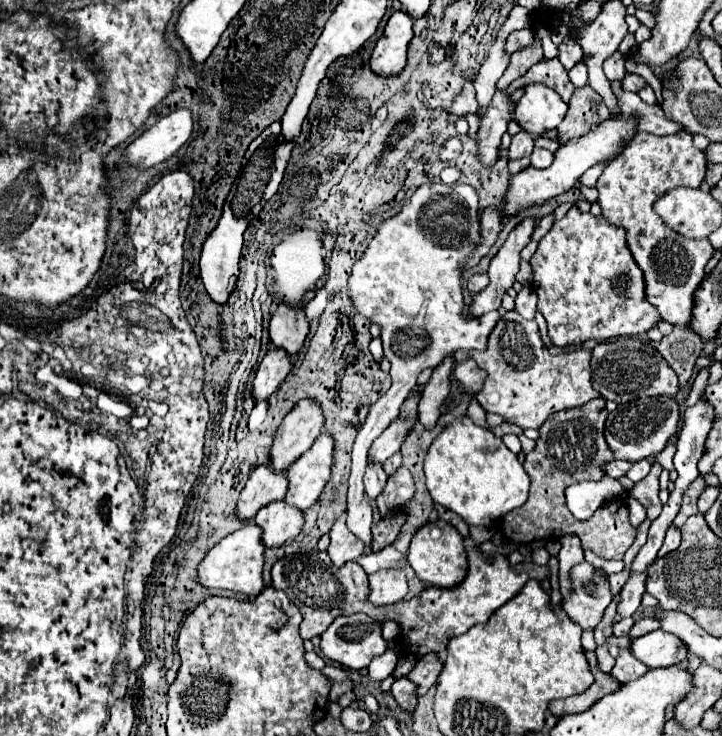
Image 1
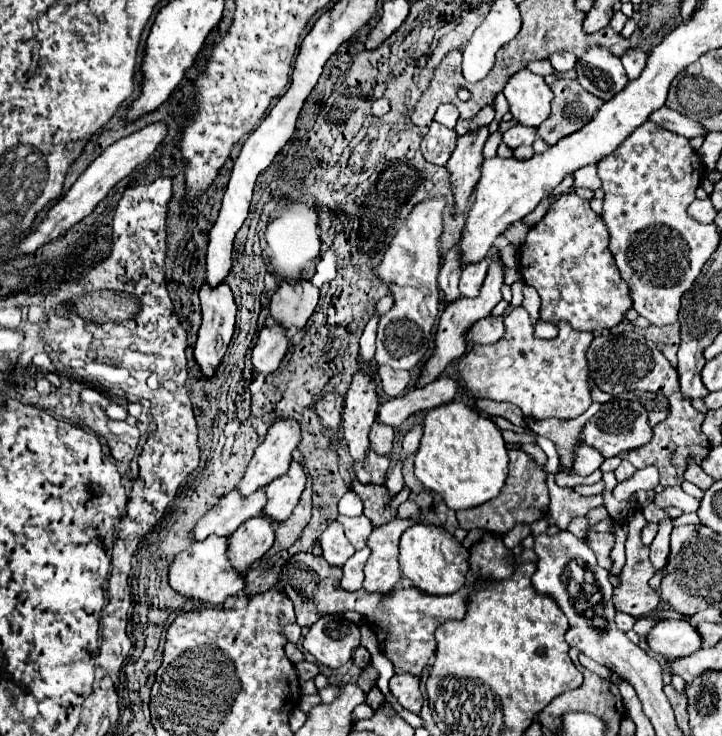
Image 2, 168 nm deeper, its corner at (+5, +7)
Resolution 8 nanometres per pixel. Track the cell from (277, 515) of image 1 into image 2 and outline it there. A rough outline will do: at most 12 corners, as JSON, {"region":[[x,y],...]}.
{"region":[[257,516],[227,538],[227,558],[247,576],[273,546],[273,522]]}

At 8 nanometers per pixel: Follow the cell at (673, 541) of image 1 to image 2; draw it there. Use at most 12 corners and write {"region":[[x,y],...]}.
{"region":[[671,520],[659,522],[651,544],[651,564],[661,570],[669,556]]}

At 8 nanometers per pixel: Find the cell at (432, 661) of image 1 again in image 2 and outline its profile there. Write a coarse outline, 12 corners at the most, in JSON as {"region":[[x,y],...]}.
{"region":[[399,674],[389,688],[403,708],[421,714],[419,678]]}

